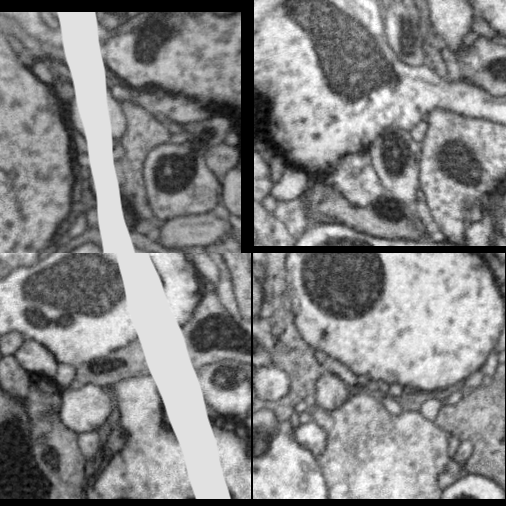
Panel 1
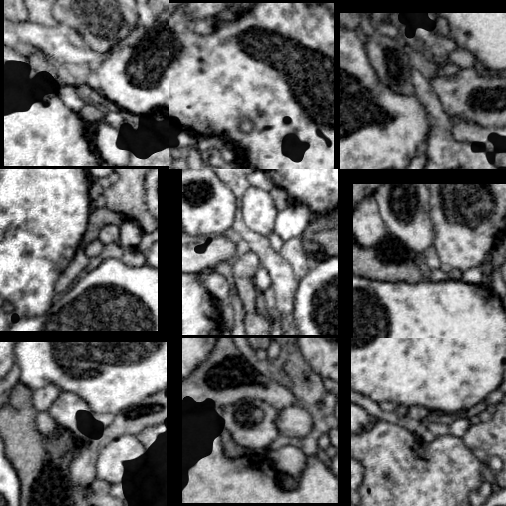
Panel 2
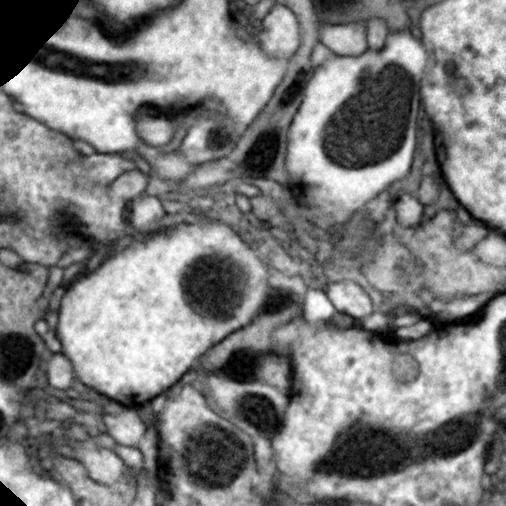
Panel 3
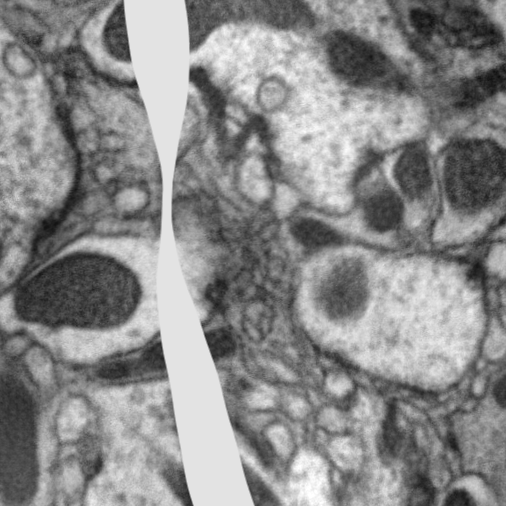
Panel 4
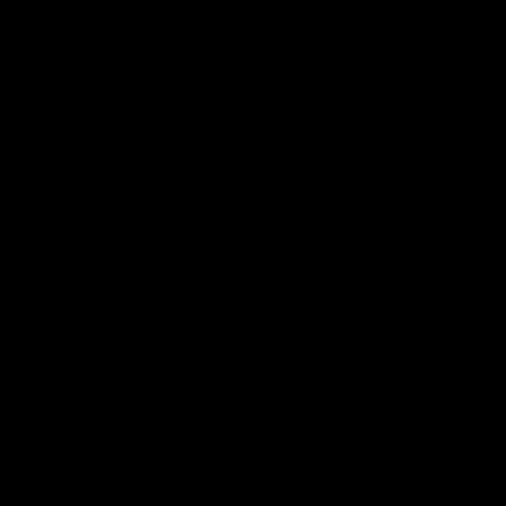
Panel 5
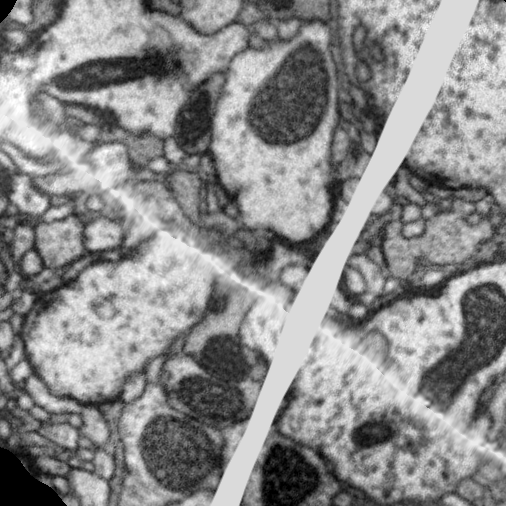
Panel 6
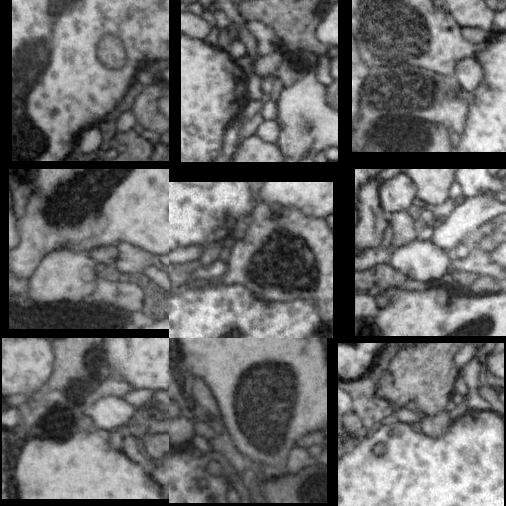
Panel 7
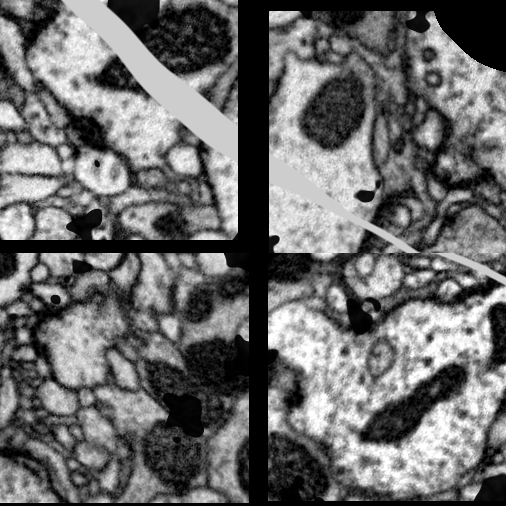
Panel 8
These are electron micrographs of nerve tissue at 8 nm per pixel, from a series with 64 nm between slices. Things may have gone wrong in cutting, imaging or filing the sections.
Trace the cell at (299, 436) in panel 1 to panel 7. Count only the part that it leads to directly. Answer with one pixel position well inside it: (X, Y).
(307, 124)

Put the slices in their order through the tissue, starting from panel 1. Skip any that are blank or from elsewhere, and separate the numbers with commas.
1, 2, 3, 4, 6, 7, 8

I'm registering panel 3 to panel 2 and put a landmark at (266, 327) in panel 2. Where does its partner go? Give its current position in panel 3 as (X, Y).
(265, 216)

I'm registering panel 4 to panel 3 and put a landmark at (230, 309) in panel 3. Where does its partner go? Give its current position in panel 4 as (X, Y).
(350, 261)

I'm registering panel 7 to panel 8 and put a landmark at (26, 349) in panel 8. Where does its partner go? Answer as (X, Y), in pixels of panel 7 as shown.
(236, 54)

